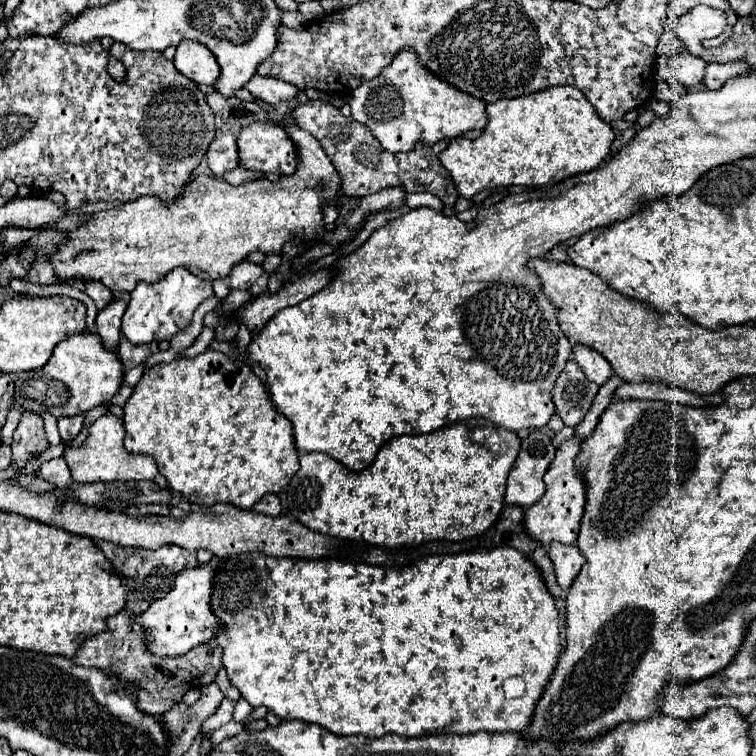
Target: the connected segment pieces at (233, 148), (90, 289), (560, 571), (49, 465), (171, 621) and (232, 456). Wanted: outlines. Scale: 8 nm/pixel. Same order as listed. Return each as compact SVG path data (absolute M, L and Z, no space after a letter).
M231 133L217 137L207 151L207 159L215 177L223 177L227 171L237 169L241 165L237 155L237 139Z
M87 281L85 283L85 293L95 301L97 309L103 309L111 301L111 297L113 297L113 293L99 281Z
M551 543L547 549L549 559L555 565L555 575L557 575L557 583L565 589L571 587L573 579L577 577L579 569L585 563L583 553L579 551L577 545L561 545L561 543Z
M63 457L41 463L41 467L35 471L35 475L53 483L55 487L69 487L69 483L73 483L73 479L69 475L69 467Z
M213 557L203 567L199 565L193 569L183 569L175 579L175 587L163 599L151 603L147 611L135 617L135 621L147 629L149 649L155 655L183 655L193 647L211 641L213 637L217 637L221 627L225 627L211 609L213 577L217 575L221 563L221 559Z
M207 349L205 353L193 357L193 359L175 359L171 363L157 363L151 369L147 369L141 377L141 381L135 385L133 395L127 399L127 403L123 405L123 427L125 427L125 449L129 453L141 453L141 455L149 455L157 461L159 473L167 479L167 485L171 491L181 493L189 503L195 505L213 505L213 503L231 503L235 507L241 509L251 509L265 493L279 493L283 487L289 485L289 479L295 475L297 471L297 449L293 445L293 427L289 423L289 419L285 415L281 415L269 395L265 393L263 383L257 379L257 375L253 373L253 369L249 365L245 365L243 361L231 361L227 355L223 355L221 351L213 351Z

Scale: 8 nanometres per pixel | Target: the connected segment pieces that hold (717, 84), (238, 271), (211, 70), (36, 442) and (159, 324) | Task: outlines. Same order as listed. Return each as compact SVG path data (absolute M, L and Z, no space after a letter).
M739 59L739 61L729 61L729 63L711 63L705 71L705 79L703 83L709 87L709 89L721 89L725 85L727 79L731 77L737 77L737 75L745 75L753 71L747 61Z
M243 261L241 265L237 263L237 267L233 267L233 271L229 273L227 283L229 283L231 289L249 289L255 283L255 279L259 279L261 275L263 275L261 265Z
M185 41L177 45L177 53L173 59L179 73L187 75L195 83L215 85L219 79L219 63L215 55L201 43Z
M23 411L19 427L13 433L13 465L23 467L31 455L43 453L49 447L45 431L43 431L43 417L33 411Z
M173 269L161 283L137 283L137 287L131 291L131 299L127 305L127 311L123 315L121 333L133 343L153 343L153 341L169 341L177 333L185 331L185 327L191 323L195 309L209 297L213 297L213 285L211 281L199 279L191 275L187 269Z

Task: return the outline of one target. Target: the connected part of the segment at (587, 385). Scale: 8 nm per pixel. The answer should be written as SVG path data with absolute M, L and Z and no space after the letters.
M569 359L553 387L553 403L567 427L575 427L589 411L599 387L585 379L581 367Z

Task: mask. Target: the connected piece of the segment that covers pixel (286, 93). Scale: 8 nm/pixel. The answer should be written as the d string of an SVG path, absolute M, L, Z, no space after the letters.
M259 73L253 75L253 79L245 85L245 89L251 95L259 97L261 101L265 101L269 105L275 105L275 103L279 103L283 99L293 99L297 95L297 91L299 91L295 85L291 85L291 83L283 81L283 79L263 77Z

